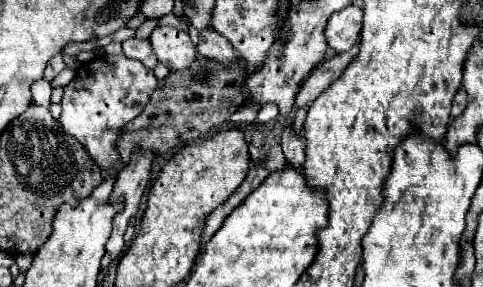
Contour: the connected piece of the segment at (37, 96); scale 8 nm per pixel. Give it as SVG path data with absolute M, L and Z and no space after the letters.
M39 79L31 85L33 102L48 108L51 104L52 87L50 82Z

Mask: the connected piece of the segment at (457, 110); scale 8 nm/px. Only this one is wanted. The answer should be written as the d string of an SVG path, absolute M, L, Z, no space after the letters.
M461 87L461 89L457 91L457 95L455 95L455 99L453 99L451 117L455 117L455 115L461 115L461 113L463 113L463 109L465 109L465 103L467 103L467 93L465 93L465 89Z

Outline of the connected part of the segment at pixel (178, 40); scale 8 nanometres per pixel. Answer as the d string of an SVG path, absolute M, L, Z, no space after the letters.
M155 27L149 37L157 59L171 71L187 69L197 57L197 49L189 39L189 33L175 27Z

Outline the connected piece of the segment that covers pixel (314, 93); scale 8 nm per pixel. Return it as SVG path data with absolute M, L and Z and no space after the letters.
M355 43L349 51L339 53L327 61L323 61L311 75L309 79L301 85L299 93L297 93L297 105L311 105L335 79L339 79L339 75L345 71L345 67L357 57L359 53L359 43Z

